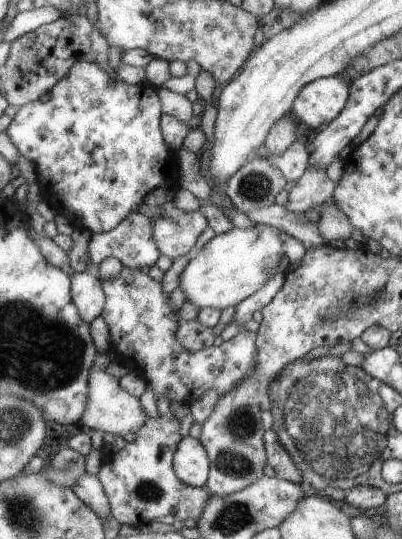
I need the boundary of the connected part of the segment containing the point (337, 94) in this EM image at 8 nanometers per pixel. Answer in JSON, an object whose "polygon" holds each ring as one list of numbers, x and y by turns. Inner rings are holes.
{"polygon":[[341,76,317,78,298,92,289,114,301,127,318,128,338,116,346,105,348,94,349,86]]}

